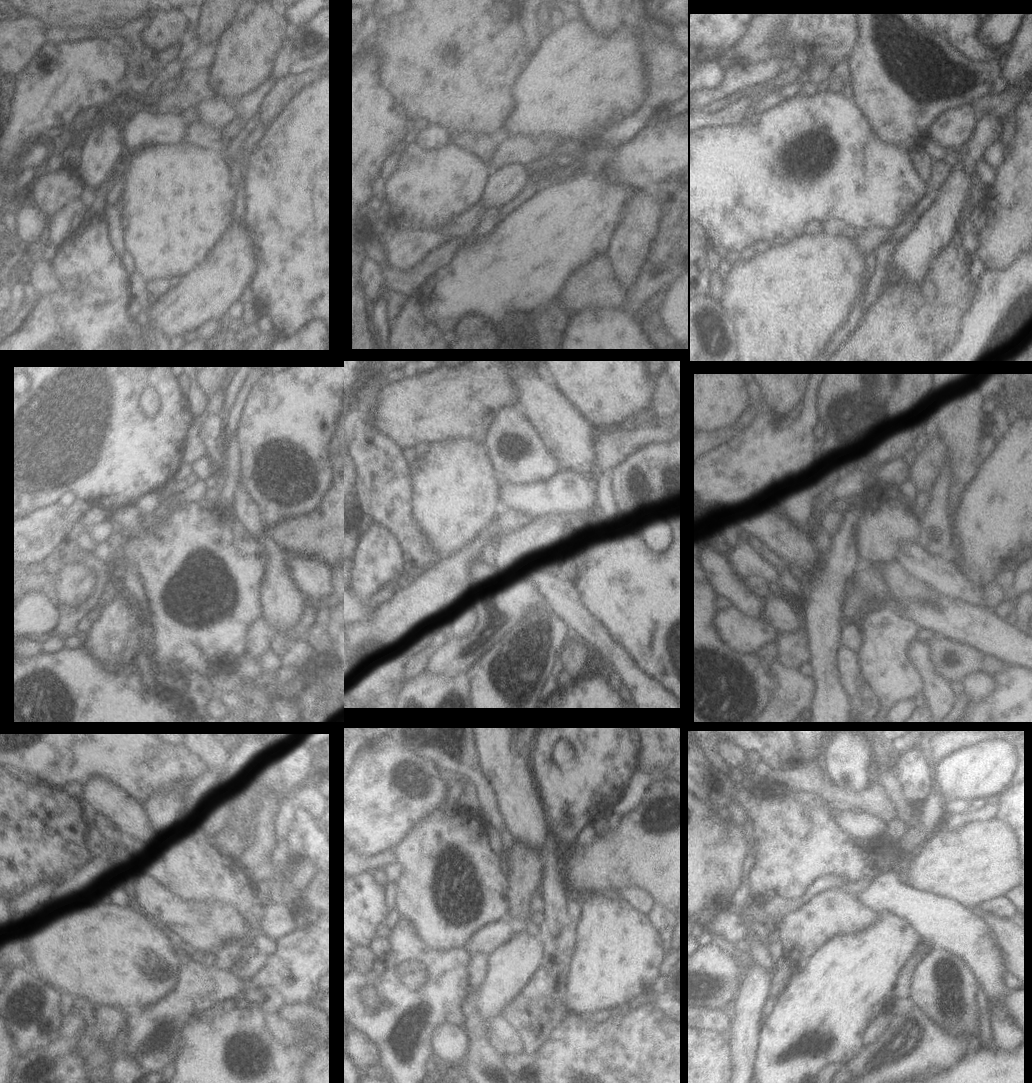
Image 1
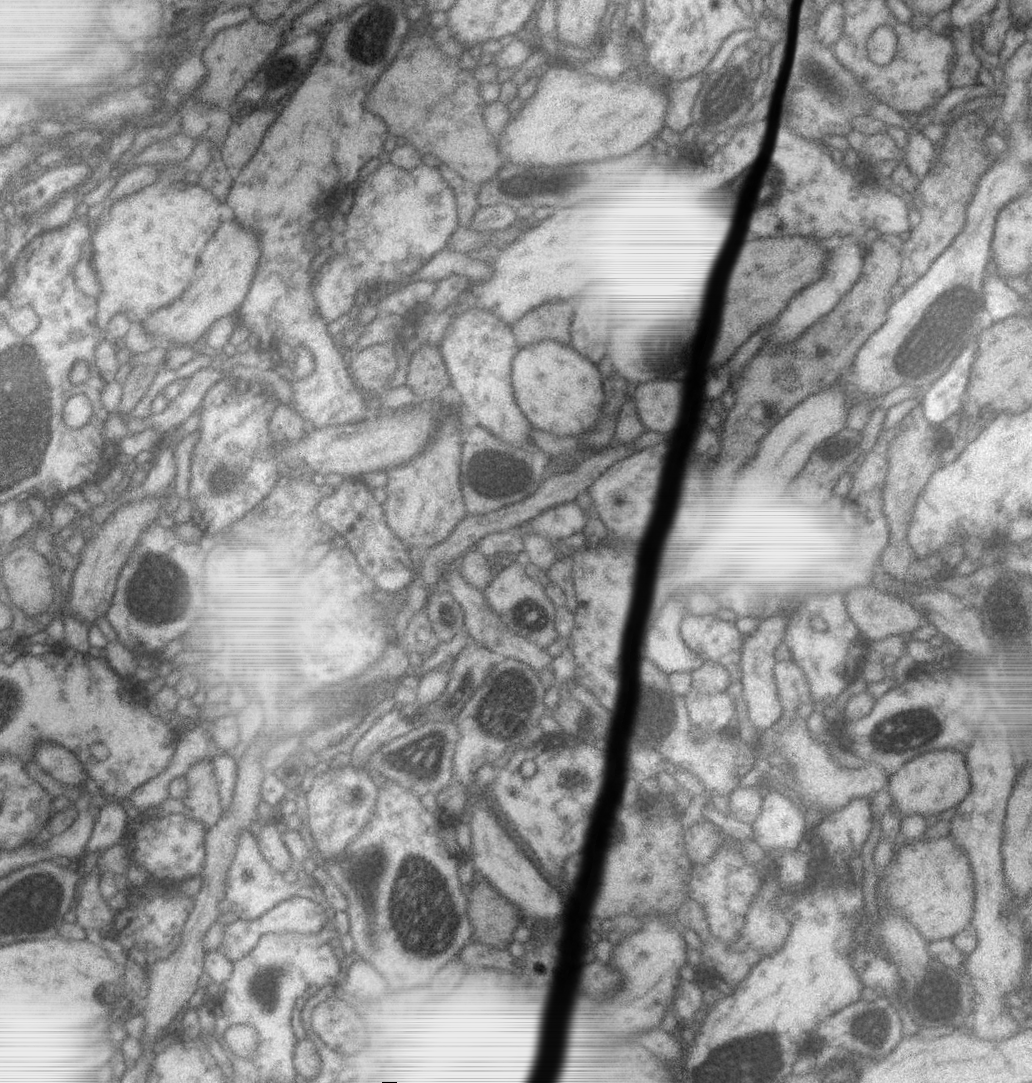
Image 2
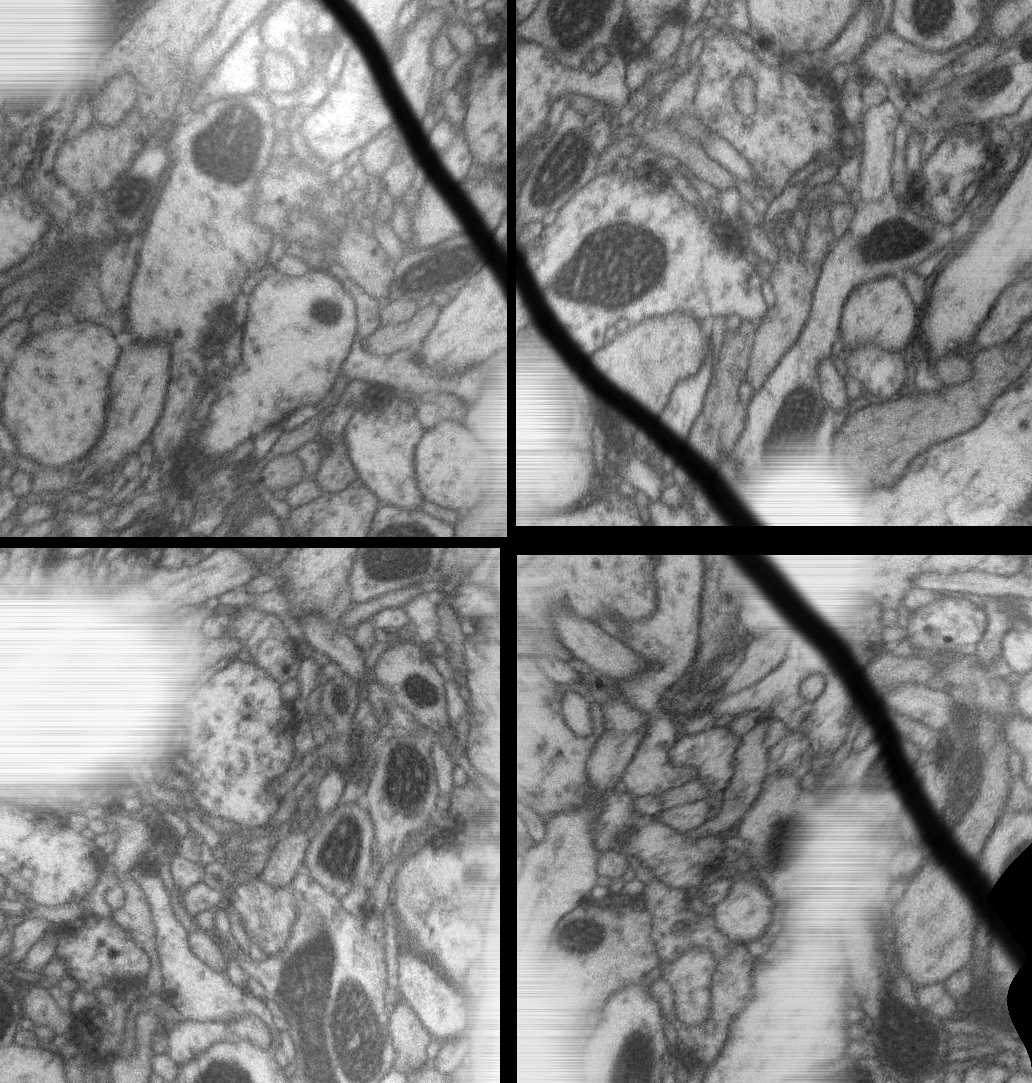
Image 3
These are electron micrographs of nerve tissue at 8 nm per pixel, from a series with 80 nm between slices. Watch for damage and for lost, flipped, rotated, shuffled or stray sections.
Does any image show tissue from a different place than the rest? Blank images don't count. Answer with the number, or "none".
none

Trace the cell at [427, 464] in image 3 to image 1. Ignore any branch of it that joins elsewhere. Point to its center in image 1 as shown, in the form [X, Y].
[600, 370]

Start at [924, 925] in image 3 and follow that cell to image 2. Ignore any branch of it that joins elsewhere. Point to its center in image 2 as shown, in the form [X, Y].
[927, 882]

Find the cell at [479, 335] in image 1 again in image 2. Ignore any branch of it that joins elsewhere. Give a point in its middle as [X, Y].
[426, 375]

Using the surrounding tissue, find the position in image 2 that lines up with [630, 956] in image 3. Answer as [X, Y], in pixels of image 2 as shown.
[662, 866]

